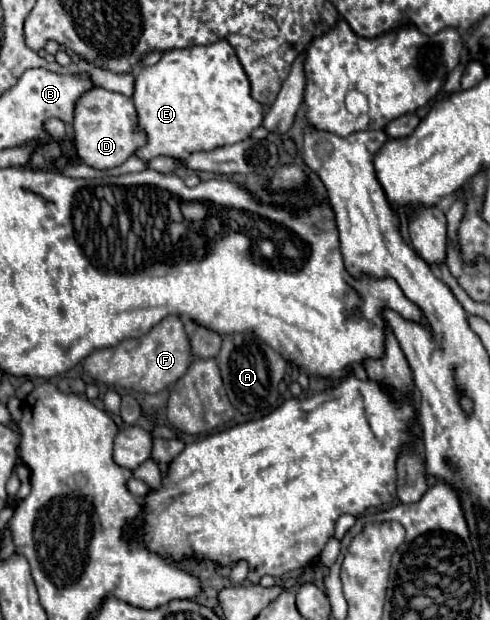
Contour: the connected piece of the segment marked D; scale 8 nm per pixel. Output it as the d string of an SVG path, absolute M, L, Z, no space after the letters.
M101 87L87 91L75 107L73 135L81 161L93 169L111 169L127 161L139 147L147 143L147 135L137 127L137 111L131 97Z

